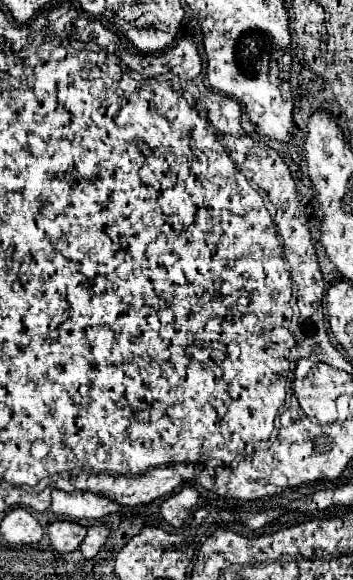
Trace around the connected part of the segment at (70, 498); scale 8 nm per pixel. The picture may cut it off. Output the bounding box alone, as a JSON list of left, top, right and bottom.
[51,488,119,520]

